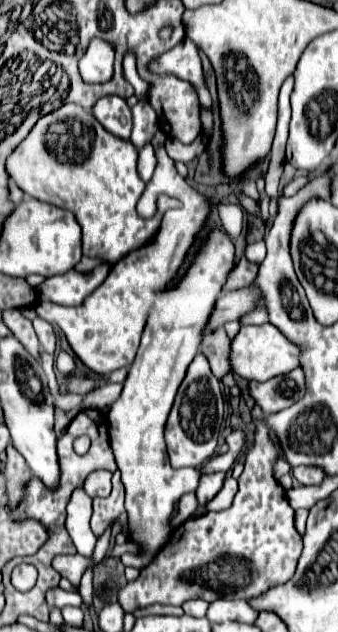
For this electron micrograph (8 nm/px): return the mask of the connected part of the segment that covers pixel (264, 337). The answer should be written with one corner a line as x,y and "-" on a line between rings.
273,323
265,325
247,325
241,327
237,337
231,341
231,367
233,373
249,379
249,381
267,381
277,375
287,375
289,371
301,365
301,347
285,339

